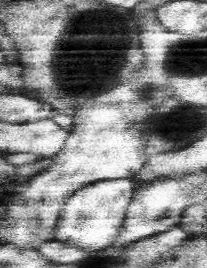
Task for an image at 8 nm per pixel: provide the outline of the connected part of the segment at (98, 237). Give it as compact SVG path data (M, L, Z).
M116 178L116 180L102 180L84 186L82 190L76 190L58 212L58 224L54 230L54 238L62 244L70 244L74 248L92 252L102 250L114 244L116 236L122 234L122 224L126 220L128 206L132 204L132 198L136 194L140 184L136 184L132 178Z

